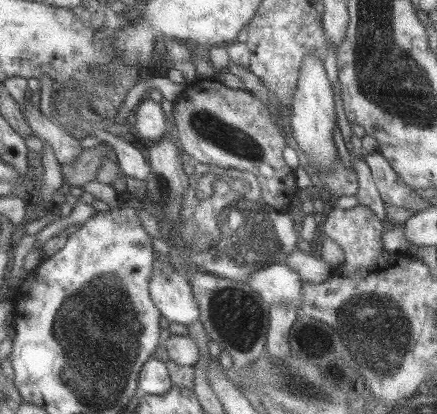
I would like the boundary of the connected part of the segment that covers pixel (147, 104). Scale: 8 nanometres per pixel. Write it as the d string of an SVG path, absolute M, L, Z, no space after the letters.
M153 99L142 100L135 109L135 124L133 127L137 136L147 144L153 144L166 137L168 120L162 111L162 105Z

